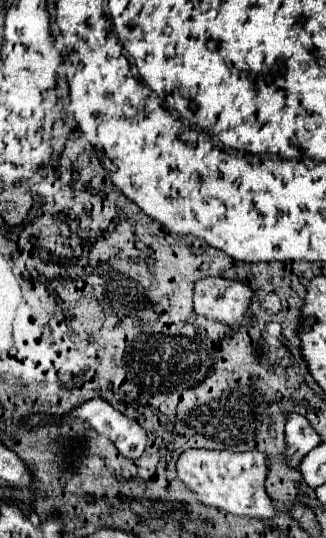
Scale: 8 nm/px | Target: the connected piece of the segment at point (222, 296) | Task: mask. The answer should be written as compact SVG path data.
M204 277L194 285L194 311L208 319L236 325L250 321L250 297L248 285L224 277Z

